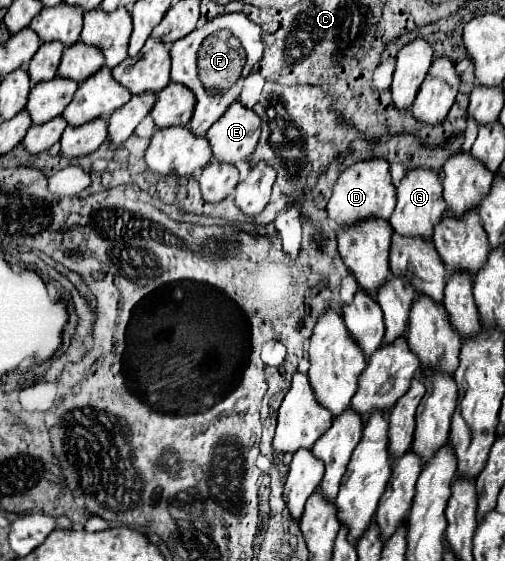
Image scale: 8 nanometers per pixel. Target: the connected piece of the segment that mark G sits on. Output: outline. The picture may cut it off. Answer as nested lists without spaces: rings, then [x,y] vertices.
[[[412,169],[406,173],[406,177],[402,179],[402,183],[396,191],[398,191],[396,193],[398,203],[396,203],[396,211],[390,217],[394,231],[400,237],[432,239],[434,225],[438,225],[448,215],[448,207],[442,199],[442,185],[438,181],[438,173],[430,171],[430,169]]]

